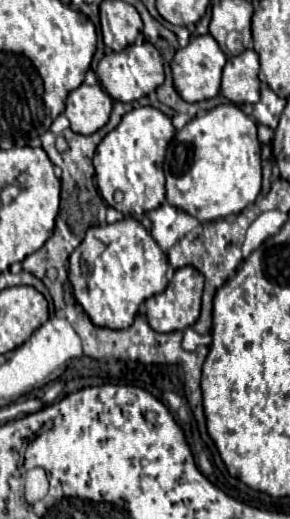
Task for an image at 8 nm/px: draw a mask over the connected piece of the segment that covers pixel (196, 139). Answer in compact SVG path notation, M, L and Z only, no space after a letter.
M232 103L218 105L202 117L194 117L172 137L164 157L164 177L166 201L198 221L214 221L240 213L256 201L262 187L260 141L254 119Z

